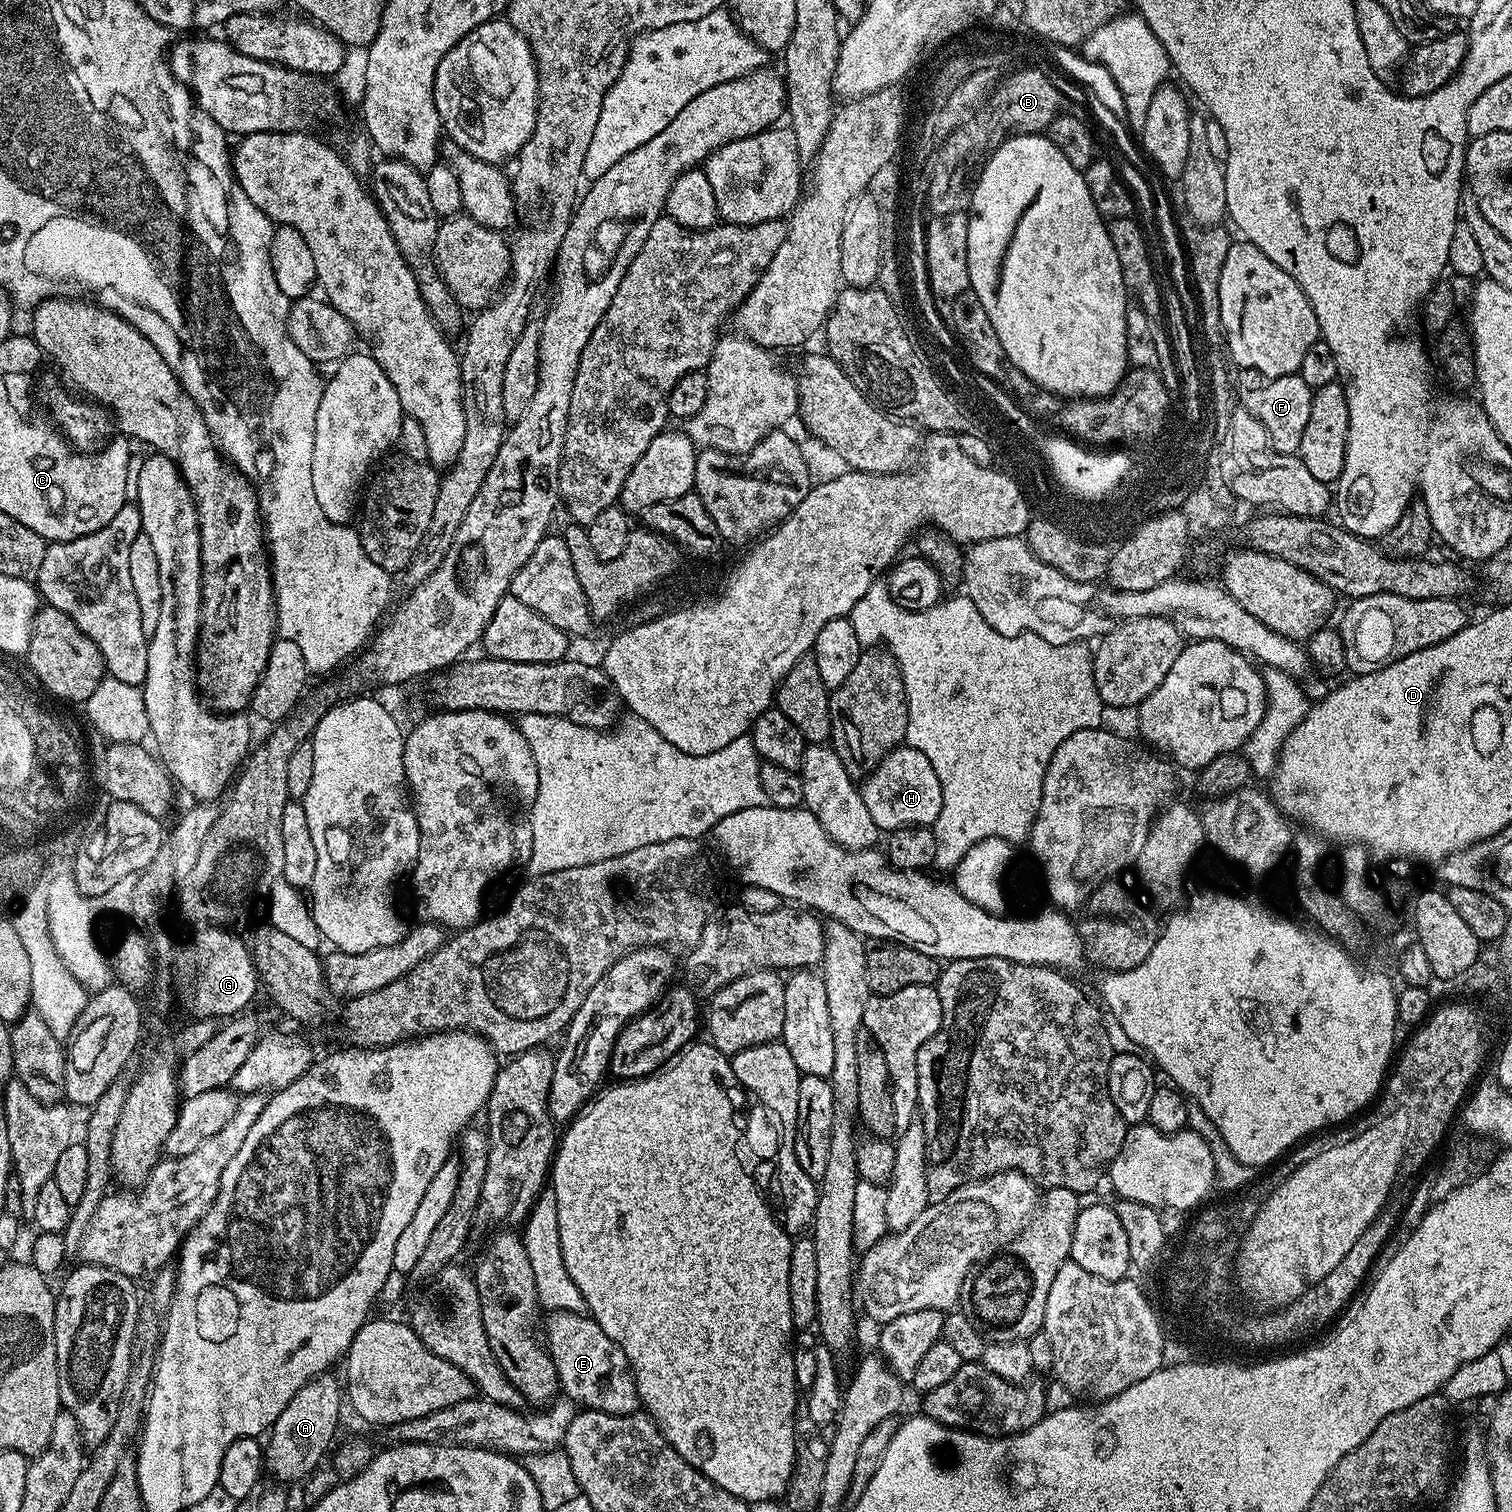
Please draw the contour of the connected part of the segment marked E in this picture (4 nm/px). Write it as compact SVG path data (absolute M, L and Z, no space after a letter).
M549 1311L547 1316L542 1324L542 1340L554 1358L563 1395L584 1410L619 1416L629 1416L637 1411L641 1403L632 1367L624 1351L609 1338L606 1330L602 1330L588 1314Z

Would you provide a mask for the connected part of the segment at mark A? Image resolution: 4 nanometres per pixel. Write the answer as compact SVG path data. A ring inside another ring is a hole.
M326 1371L306 1382L306 1386L302 1386L302 1390L298 1390L298 1394L290 1398L286 1410L282 1410L282 1414L278 1414L278 1418L273 1422L263 1445L264 1467L269 1477L280 1482L289 1482L288 1480L302 1482L315 1468L325 1463L337 1439L340 1398L342 1402L341 1381L339 1384L332 1375L331 1371Z

